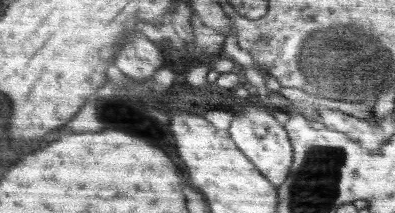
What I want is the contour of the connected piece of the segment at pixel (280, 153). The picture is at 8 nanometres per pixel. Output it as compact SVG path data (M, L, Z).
M245 107L239 115L235 113L230 123L228 132L236 146L269 177L268 181L275 186L280 186L286 181L287 174L293 161L293 149L291 149L291 139L287 139L287 133L283 125L279 125L265 109L261 107Z

